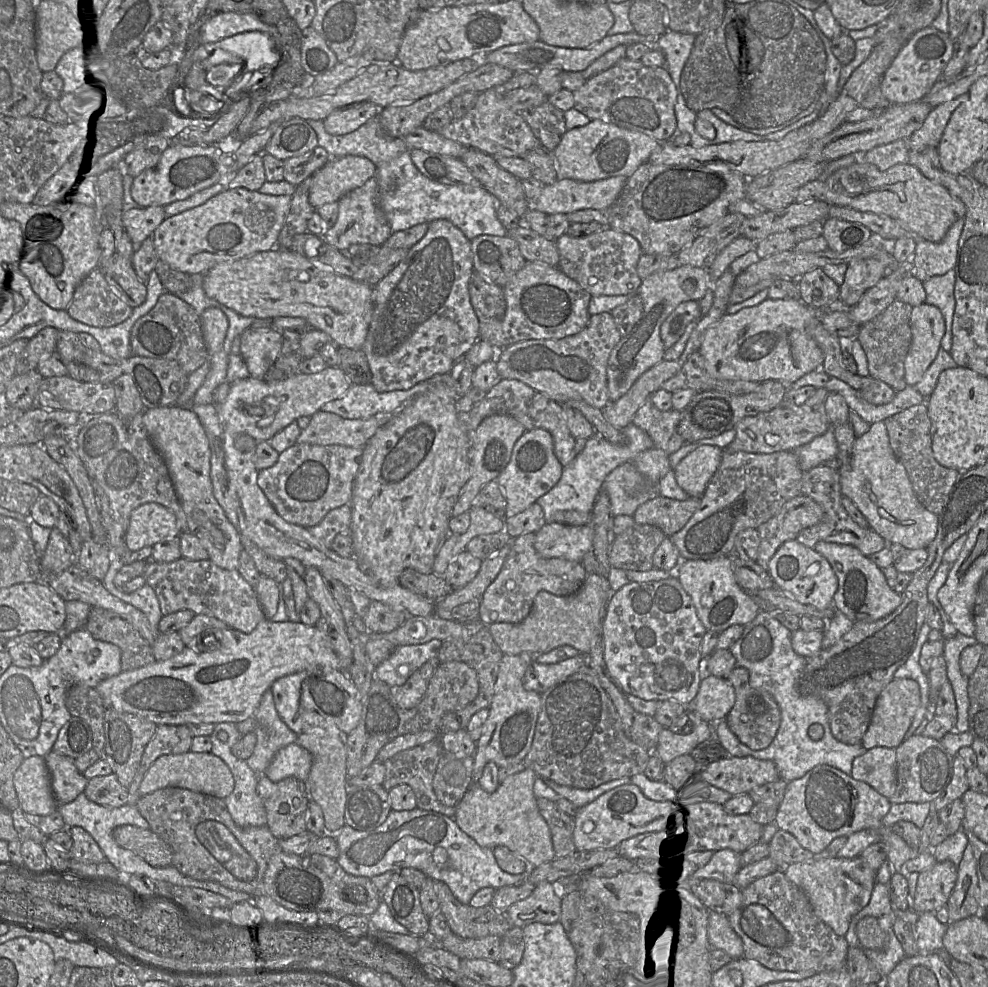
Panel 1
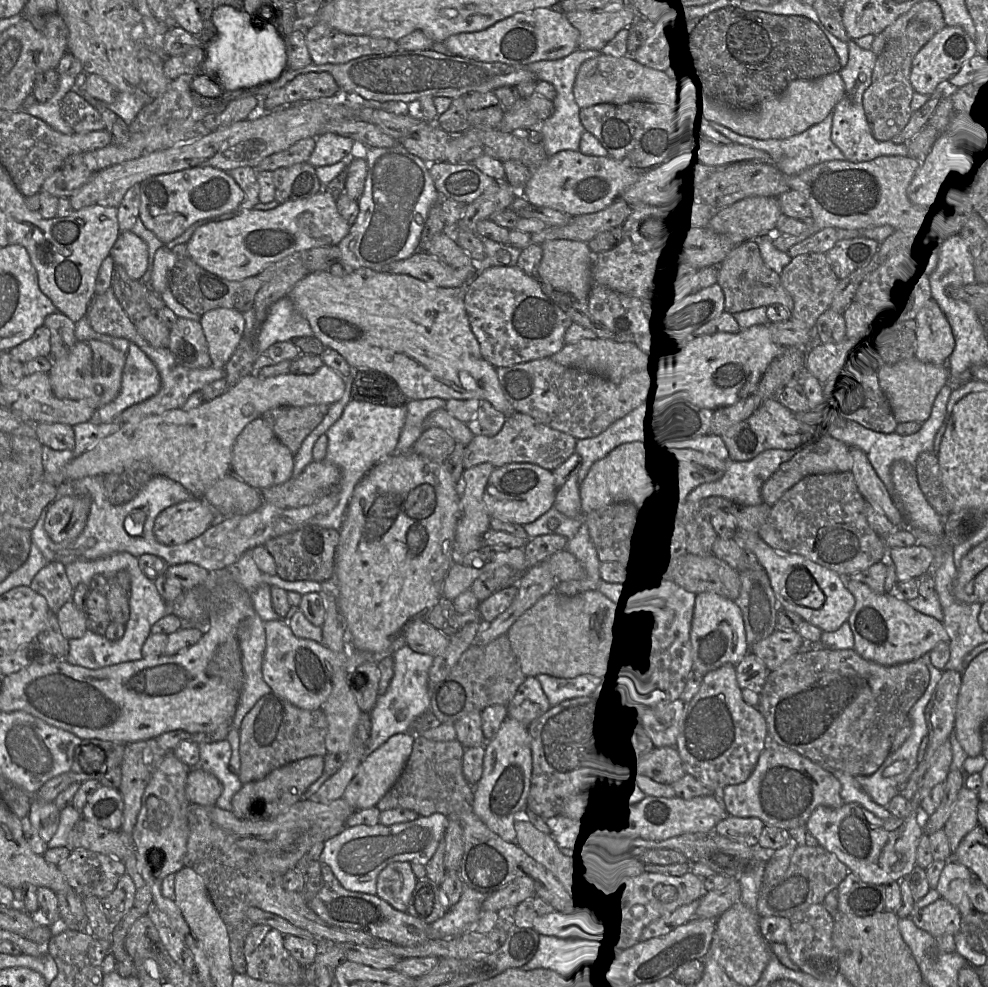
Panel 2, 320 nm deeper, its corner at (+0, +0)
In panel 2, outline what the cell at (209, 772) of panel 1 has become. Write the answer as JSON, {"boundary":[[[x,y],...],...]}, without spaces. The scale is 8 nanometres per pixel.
{"boundary":[[[191,767],[187,775],[185,794],[190,803],[214,806],[223,791],[220,781],[211,773]]]}

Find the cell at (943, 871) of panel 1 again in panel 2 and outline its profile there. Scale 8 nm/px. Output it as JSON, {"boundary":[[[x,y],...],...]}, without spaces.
{"boundary":[[[942,897],[923,908],[914,908],[911,919],[918,928],[928,932],[935,938],[941,937],[944,934],[956,935],[963,928],[963,921],[959,910]]]}

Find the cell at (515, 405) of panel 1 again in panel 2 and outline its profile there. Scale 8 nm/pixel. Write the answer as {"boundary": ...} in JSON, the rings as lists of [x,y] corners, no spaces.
{"boundary":[[[514,411],[506,417],[503,427],[496,435],[474,435],[465,446],[463,465],[464,469],[468,469],[490,463],[496,468],[512,462],[527,462],[553,471],[575,452],[576,441],[572,435],[544,425],[525,413]]]}

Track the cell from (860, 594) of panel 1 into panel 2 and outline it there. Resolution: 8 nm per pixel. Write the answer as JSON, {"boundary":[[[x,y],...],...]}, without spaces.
{"boundary":[[[842,576],[846,588],[855,598],[855,606],[848,618],[848,623],[854,637],[854,650],[864,659],[884,666],[892,666],[920,659],[940,642],[948,642],[949,636],[942,622],[922,614],[906,600],[899,598],[896,593],[876,593],[864,583]]]}

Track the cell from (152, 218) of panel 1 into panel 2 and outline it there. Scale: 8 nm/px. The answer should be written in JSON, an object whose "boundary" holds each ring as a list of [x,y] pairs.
{"boundary":[[[131,230],[120,232],[110,250],[110,256],[132,279],[139,280],[147,270],[148,246]]]}

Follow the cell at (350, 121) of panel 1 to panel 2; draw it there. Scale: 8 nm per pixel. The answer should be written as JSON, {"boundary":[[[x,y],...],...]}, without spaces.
{"boundary":[[[323,133],[316,137],[316,145],[308,163],[313,167],[329,166],[358,155],[357,143],[335,133]]]}

